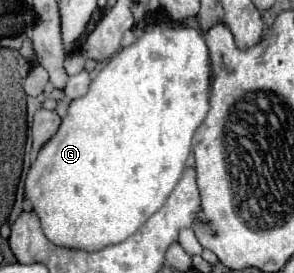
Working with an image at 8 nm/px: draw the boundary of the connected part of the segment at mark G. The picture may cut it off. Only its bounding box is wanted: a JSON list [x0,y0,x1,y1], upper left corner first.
[25,23,211,251]

